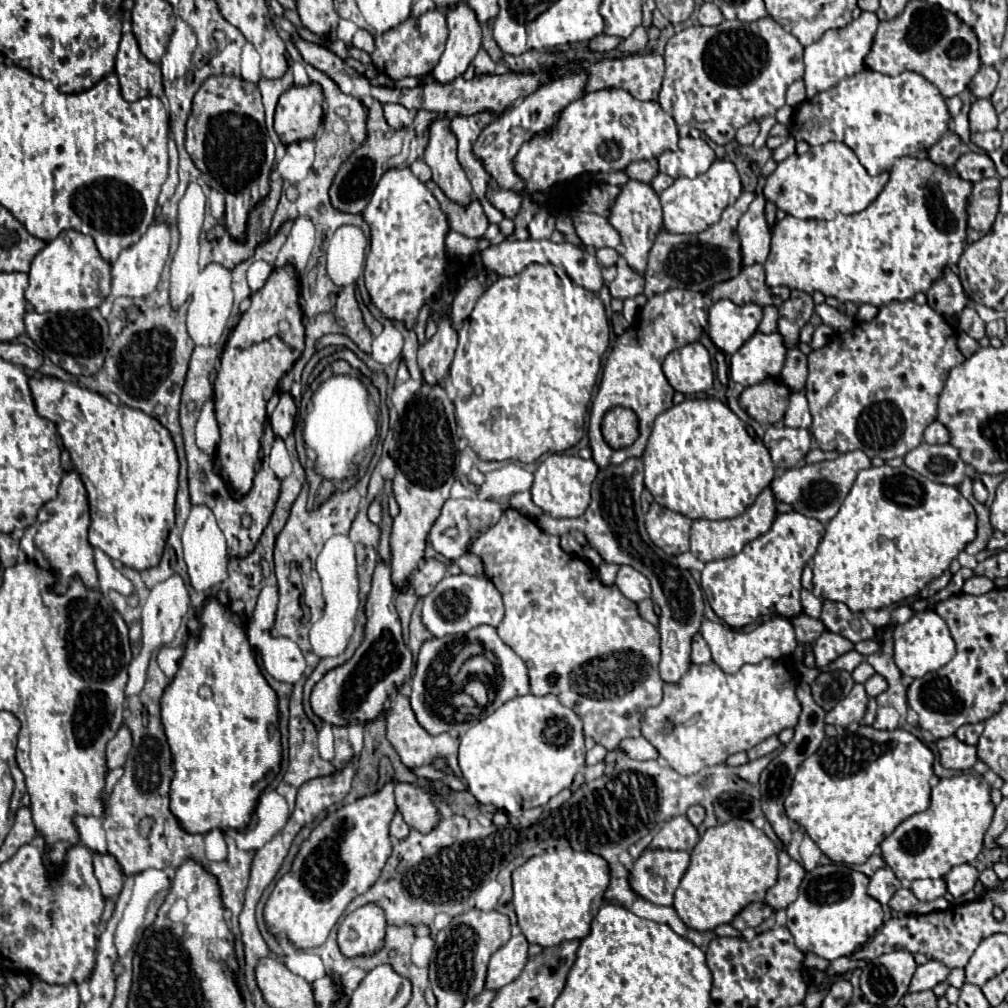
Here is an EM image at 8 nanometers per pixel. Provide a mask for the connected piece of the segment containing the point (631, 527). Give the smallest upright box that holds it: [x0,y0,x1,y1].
[536,458,704,682]

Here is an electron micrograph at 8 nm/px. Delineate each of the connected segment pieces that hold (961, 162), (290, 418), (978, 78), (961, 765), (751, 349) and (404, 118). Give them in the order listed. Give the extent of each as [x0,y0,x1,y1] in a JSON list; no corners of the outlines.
[[956,152,996,182],[270,394,296,440],[968,66,998,98],[936,736,976,770],[730,332,786,386],[384,104,416,130]]

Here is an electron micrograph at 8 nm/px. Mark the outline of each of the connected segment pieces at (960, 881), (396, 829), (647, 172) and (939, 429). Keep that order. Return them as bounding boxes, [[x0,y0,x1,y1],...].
[[946,864,980,898],[390,812,410,840],[626,158,658,182],[924,422,948,444]]

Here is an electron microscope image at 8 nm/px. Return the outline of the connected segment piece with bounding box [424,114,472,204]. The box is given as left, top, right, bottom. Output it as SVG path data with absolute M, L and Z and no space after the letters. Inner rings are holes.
M446 114L432 120L428 134L430 138L424 152L424 162L432 168L432 180L450 200L468 204L472 198L472 186L456 158L456 136L450 128L450 116Z

